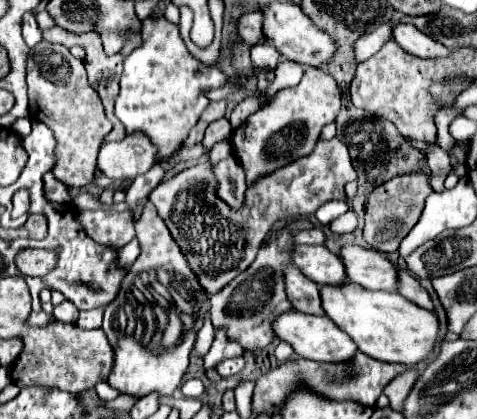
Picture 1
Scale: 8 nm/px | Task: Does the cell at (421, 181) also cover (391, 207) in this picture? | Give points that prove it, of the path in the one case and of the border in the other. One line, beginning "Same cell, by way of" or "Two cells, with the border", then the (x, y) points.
Same cell, by way of (408, 199)

